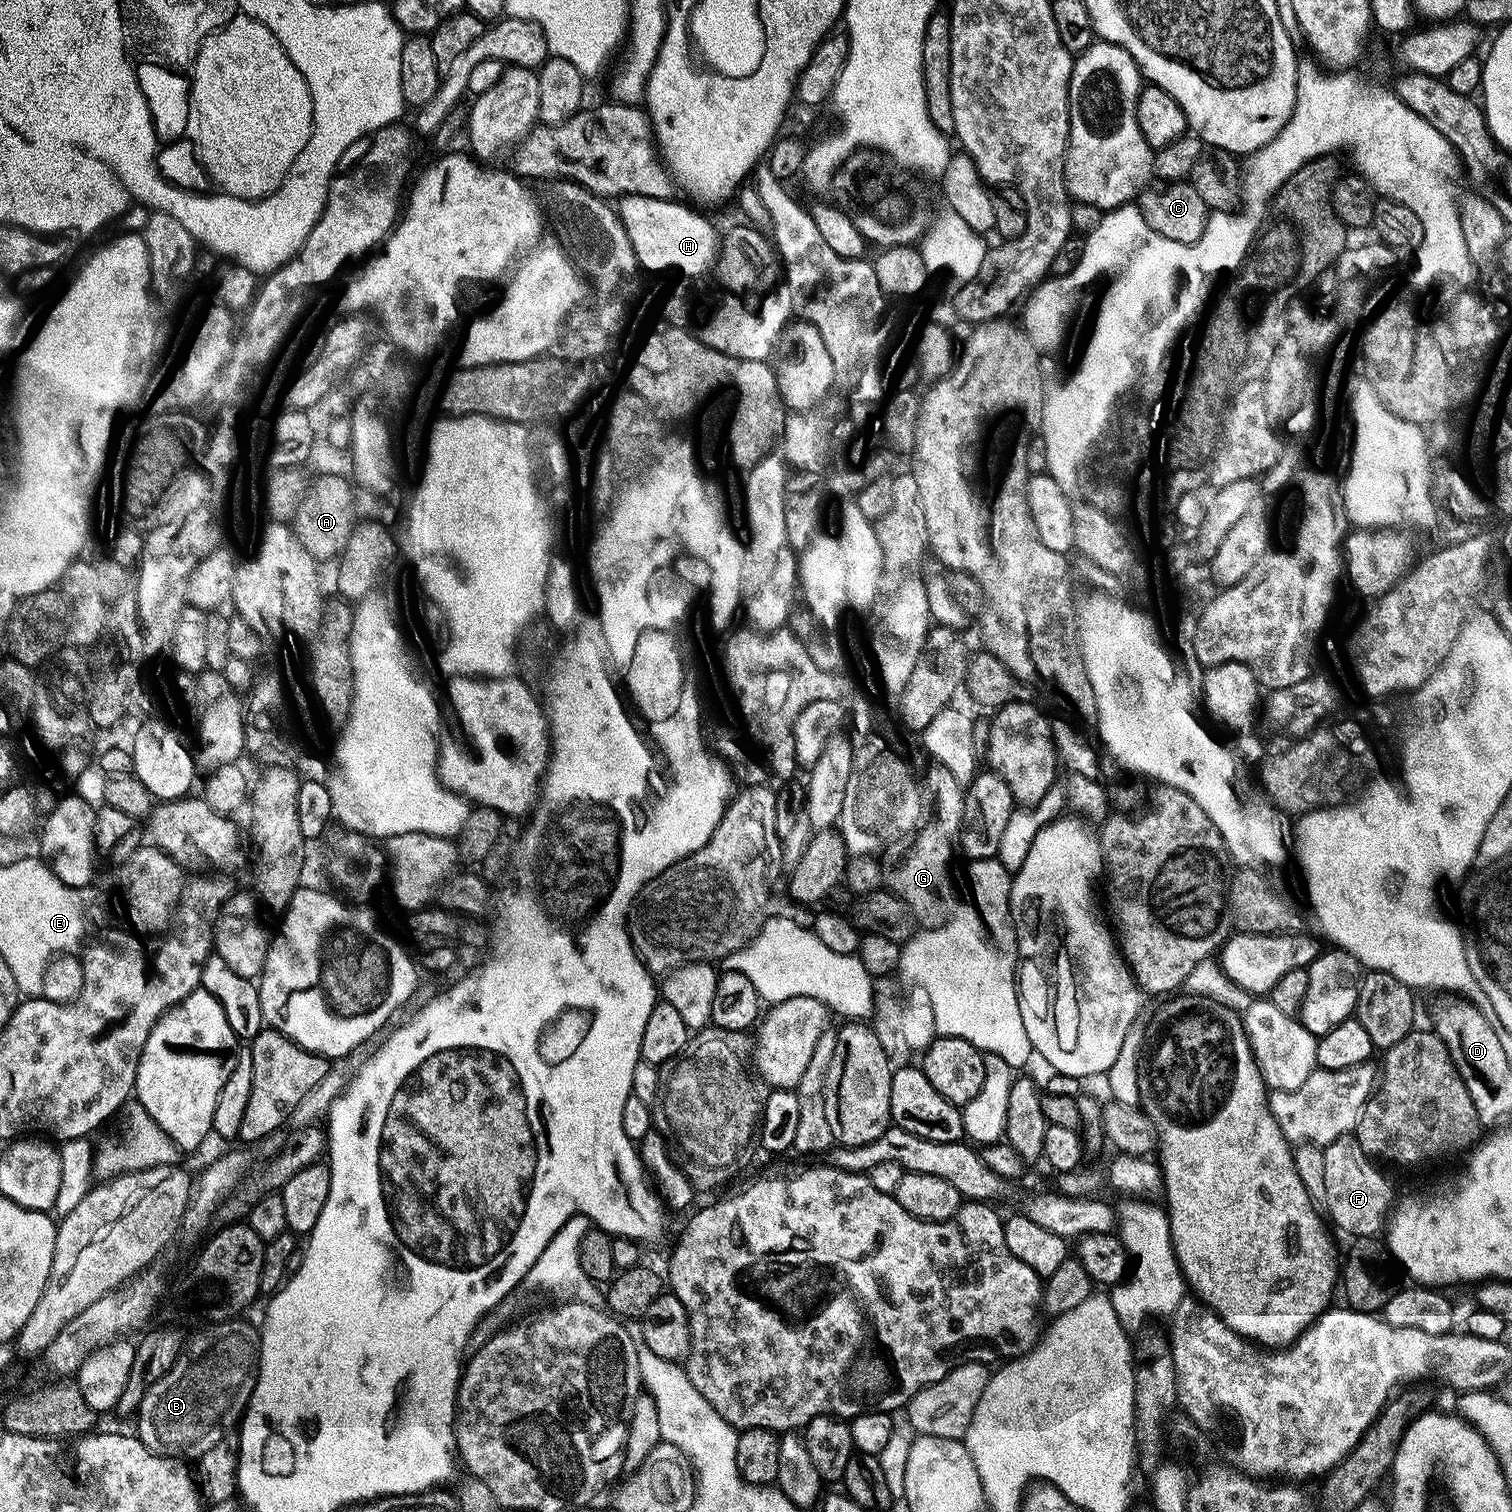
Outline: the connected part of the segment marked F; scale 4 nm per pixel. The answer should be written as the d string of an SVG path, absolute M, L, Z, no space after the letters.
M1353 1135L1334 1141L1323 1149L1323 1154L1326 1198L1322 1202L1328 1207L1333 1222L1344 1233L1356 1236L1352 1238L1361 1240L1377 1237L1377 1233L1383 1231L1396 1202L1393 1188L1378 1171L1367 1172L1364 1151Z

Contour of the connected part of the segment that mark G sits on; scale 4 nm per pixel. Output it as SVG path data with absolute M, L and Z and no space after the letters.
M932 766L928 772L928 790L926 786L927 795L932 795L932 809L930 807L927 809L926 815L912 840L916 841L913 842L912 849L905 854L904 861L894 865L893 868L889 867L886 872L887 891L891 892L893 896L902 898L902 902L906 902L906 906L910 906L914 910L916 921L919 927L924 930L946 927L956 917L956 910L962 903L962 897L956 893L956 880L952 877L952 863L956 860L956 852L958 856L960 831L964 829L965 791L966 788L954 778L948 769Z

